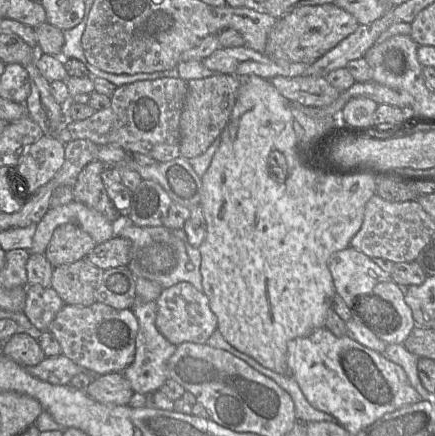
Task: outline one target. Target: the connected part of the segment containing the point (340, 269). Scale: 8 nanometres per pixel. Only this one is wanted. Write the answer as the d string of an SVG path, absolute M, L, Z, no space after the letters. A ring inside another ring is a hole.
M352 246L334 252L328 260L328 267L337 294L350 309L356 296L372 292L377 283L392 280L390 273Z

